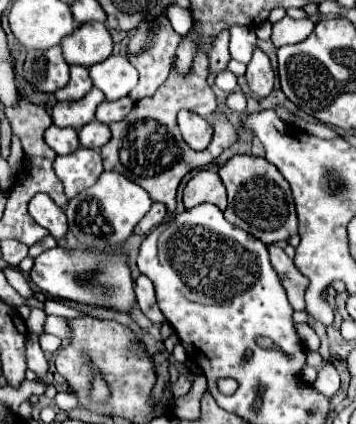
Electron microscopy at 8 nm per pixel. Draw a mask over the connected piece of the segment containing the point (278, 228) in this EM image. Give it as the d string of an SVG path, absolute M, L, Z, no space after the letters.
M235 155L219 169L219 177L229 197L229 205L225 209L225 219L229 223L255 235L267 245L289 239L297 233L297 215L291 187L277 171L277 167L267 159L253 155Z

